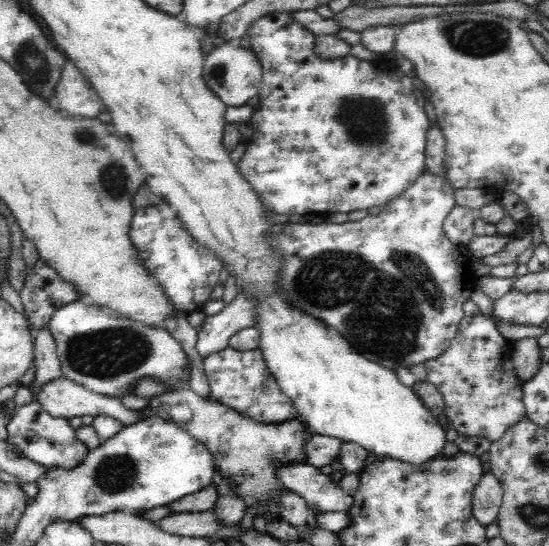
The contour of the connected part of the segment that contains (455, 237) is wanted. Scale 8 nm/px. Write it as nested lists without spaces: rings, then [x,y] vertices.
[[[455,205],[447,218],[443,221],[443,230],[447,239],[459,246],[467,247],[474,234],[474,220],[477,218],[476,210]]]

